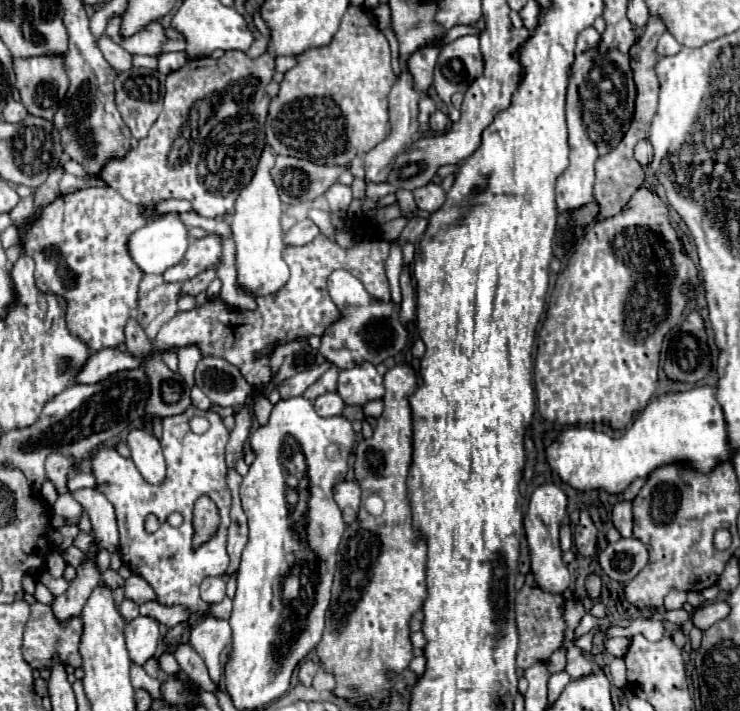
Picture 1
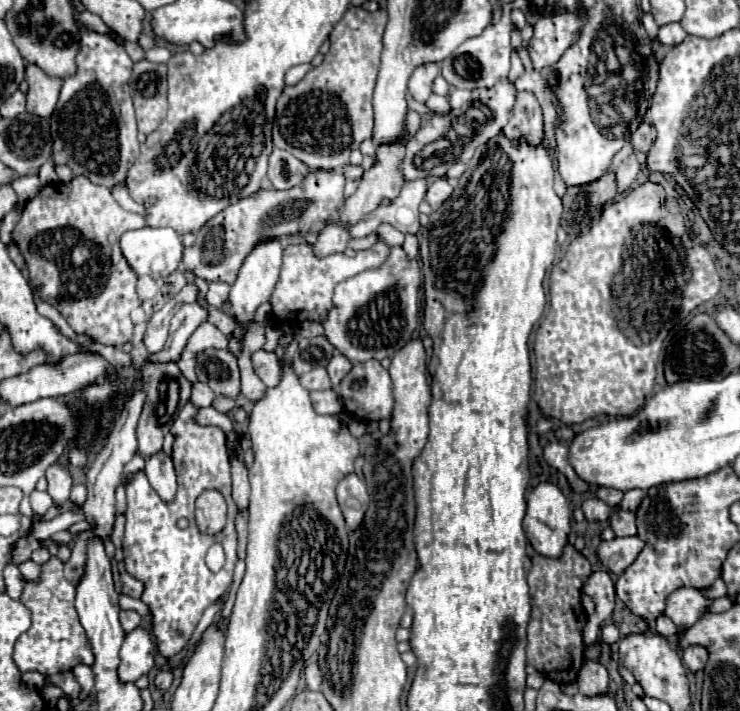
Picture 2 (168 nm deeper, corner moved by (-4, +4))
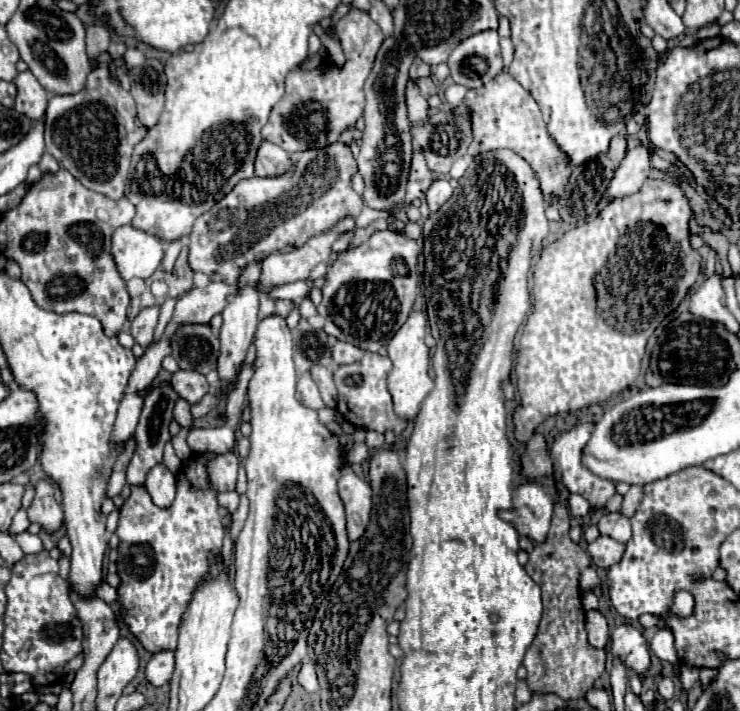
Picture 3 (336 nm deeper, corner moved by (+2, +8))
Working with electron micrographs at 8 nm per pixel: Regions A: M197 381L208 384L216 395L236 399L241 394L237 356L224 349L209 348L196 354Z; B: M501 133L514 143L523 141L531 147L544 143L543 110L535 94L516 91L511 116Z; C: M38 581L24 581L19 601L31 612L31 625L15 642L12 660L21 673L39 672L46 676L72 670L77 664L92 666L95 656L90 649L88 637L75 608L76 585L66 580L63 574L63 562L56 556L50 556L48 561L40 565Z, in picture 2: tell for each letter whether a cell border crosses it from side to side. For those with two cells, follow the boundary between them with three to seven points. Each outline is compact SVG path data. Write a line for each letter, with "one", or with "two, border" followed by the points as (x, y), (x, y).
A: one
B: one
C: one

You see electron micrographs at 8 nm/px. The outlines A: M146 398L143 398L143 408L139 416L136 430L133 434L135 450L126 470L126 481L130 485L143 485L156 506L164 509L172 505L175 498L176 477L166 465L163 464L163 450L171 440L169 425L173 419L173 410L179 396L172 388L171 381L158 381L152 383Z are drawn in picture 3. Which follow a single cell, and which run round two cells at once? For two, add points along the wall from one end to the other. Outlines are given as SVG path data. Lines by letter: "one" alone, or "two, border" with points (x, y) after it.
A: two, border (162, 463), (157, 463), (147, 473), (143, 484)

